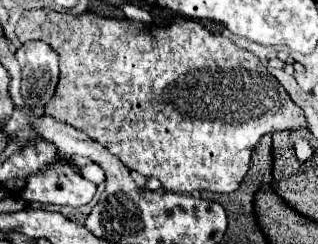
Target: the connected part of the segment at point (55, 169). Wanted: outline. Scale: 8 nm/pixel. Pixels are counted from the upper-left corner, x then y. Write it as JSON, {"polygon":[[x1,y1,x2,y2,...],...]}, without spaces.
{"polygon":[[64,162,56,166,48,166,46,172,40,172,28,178,26,188,22,190,22,198,28,202,42,204,66,204,66,206,84,206,96,194,96,184,84,180,80,174,72,172]]}

